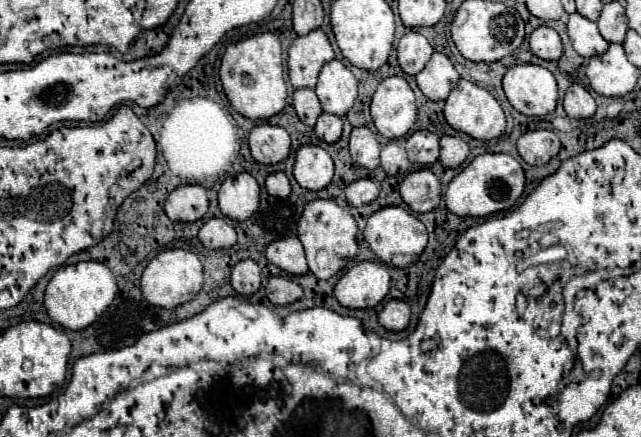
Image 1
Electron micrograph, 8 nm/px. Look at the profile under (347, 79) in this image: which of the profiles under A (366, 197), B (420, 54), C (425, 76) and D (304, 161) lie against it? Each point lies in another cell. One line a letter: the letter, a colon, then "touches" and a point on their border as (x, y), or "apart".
A: apart
B: apart
C: apart
D: apart

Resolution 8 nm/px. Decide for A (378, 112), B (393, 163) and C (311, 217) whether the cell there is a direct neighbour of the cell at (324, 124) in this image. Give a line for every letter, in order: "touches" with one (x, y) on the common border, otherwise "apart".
A: apart
B: apart
C: apart

